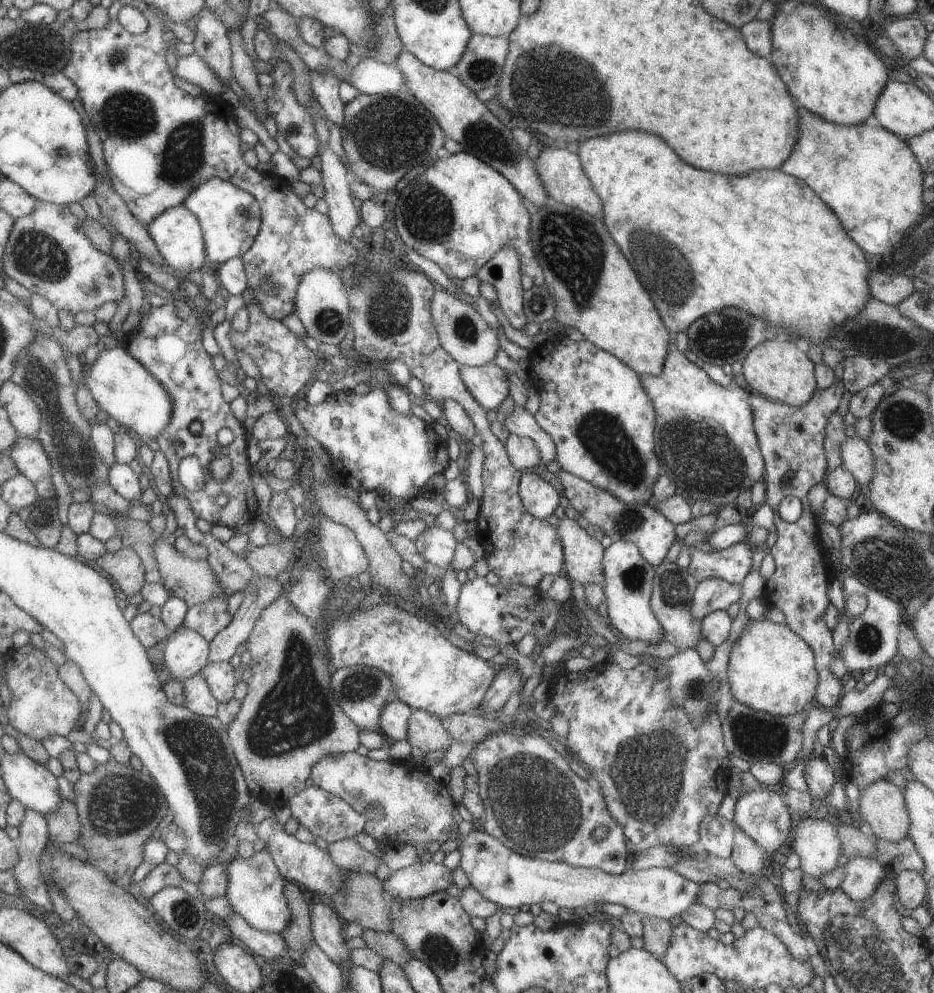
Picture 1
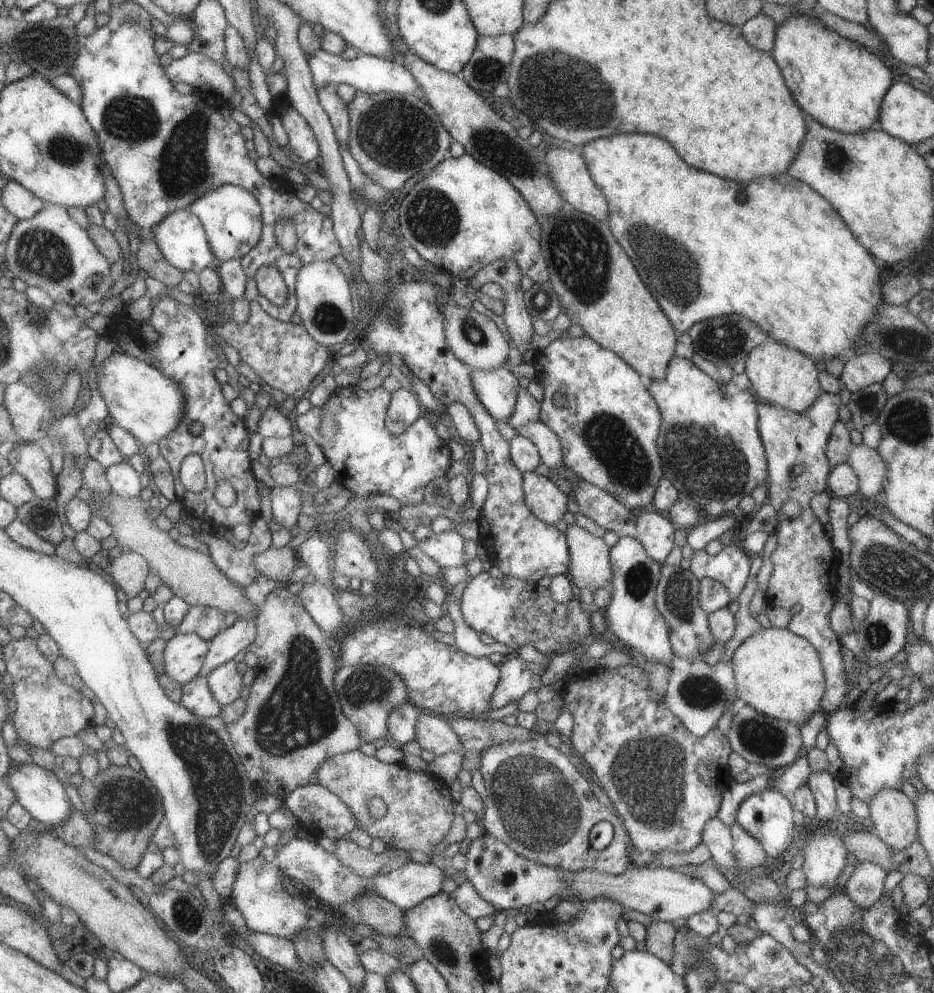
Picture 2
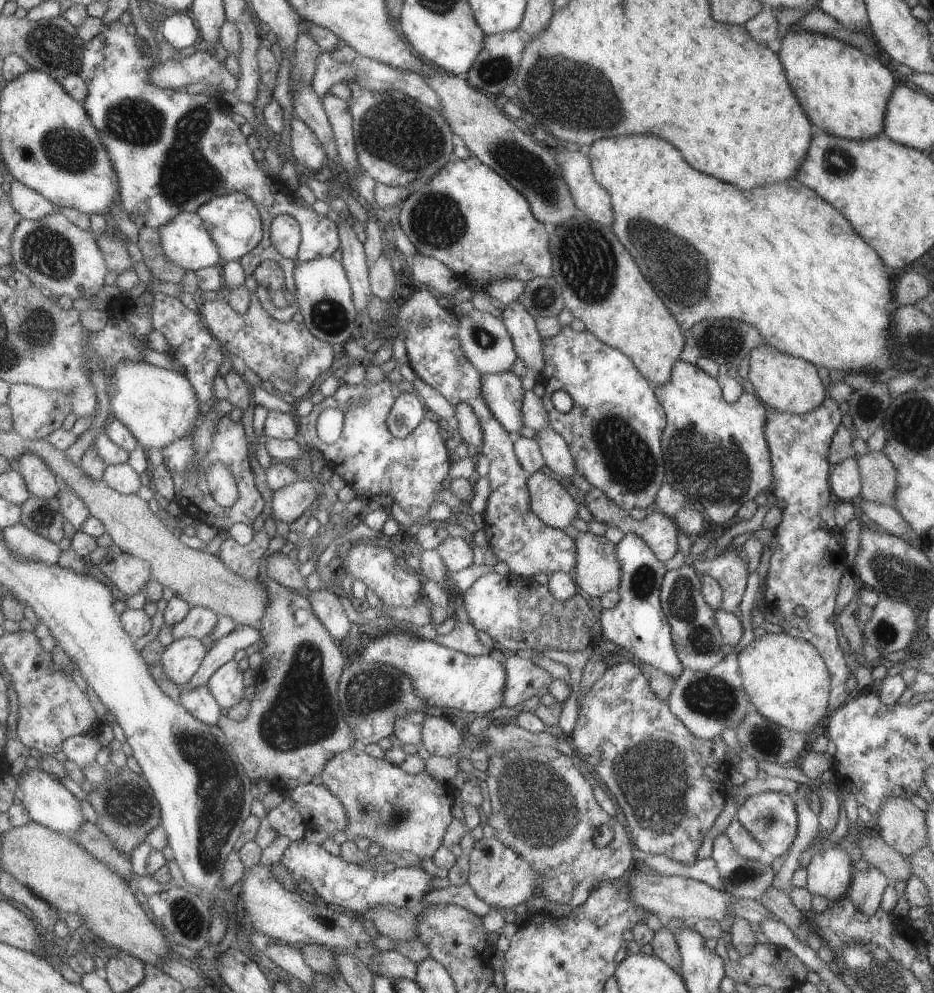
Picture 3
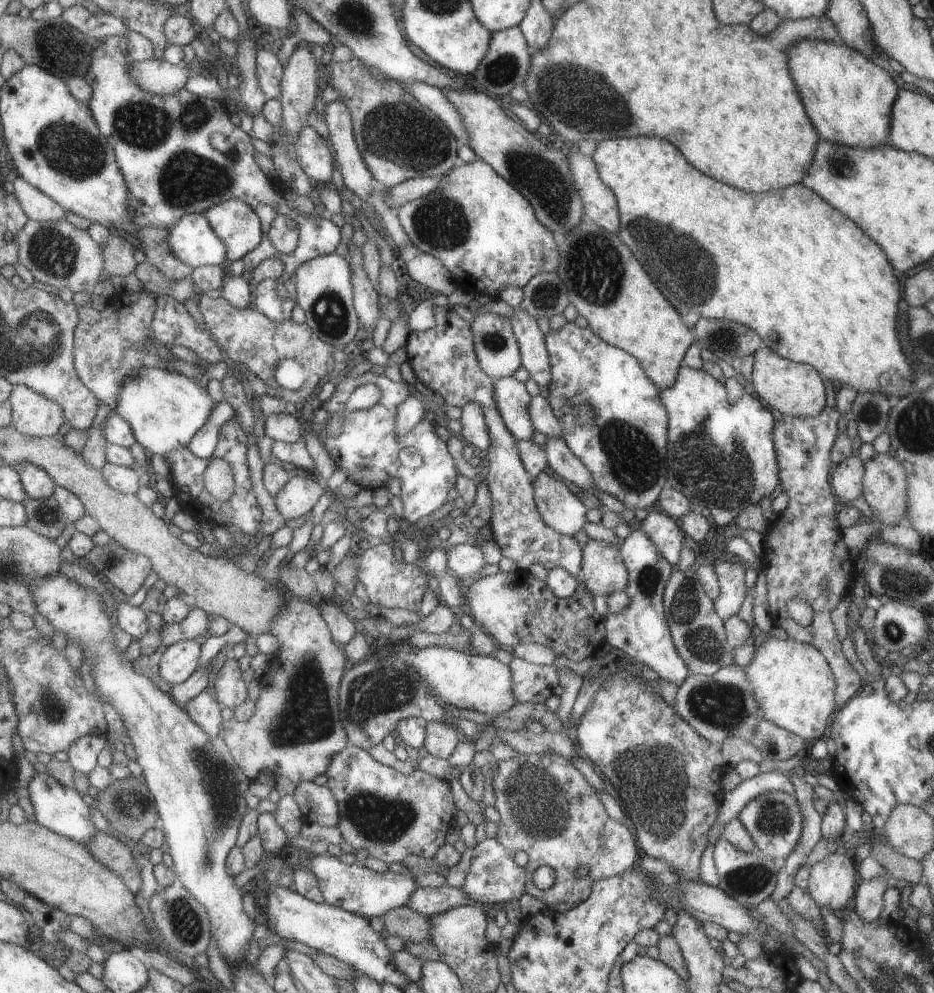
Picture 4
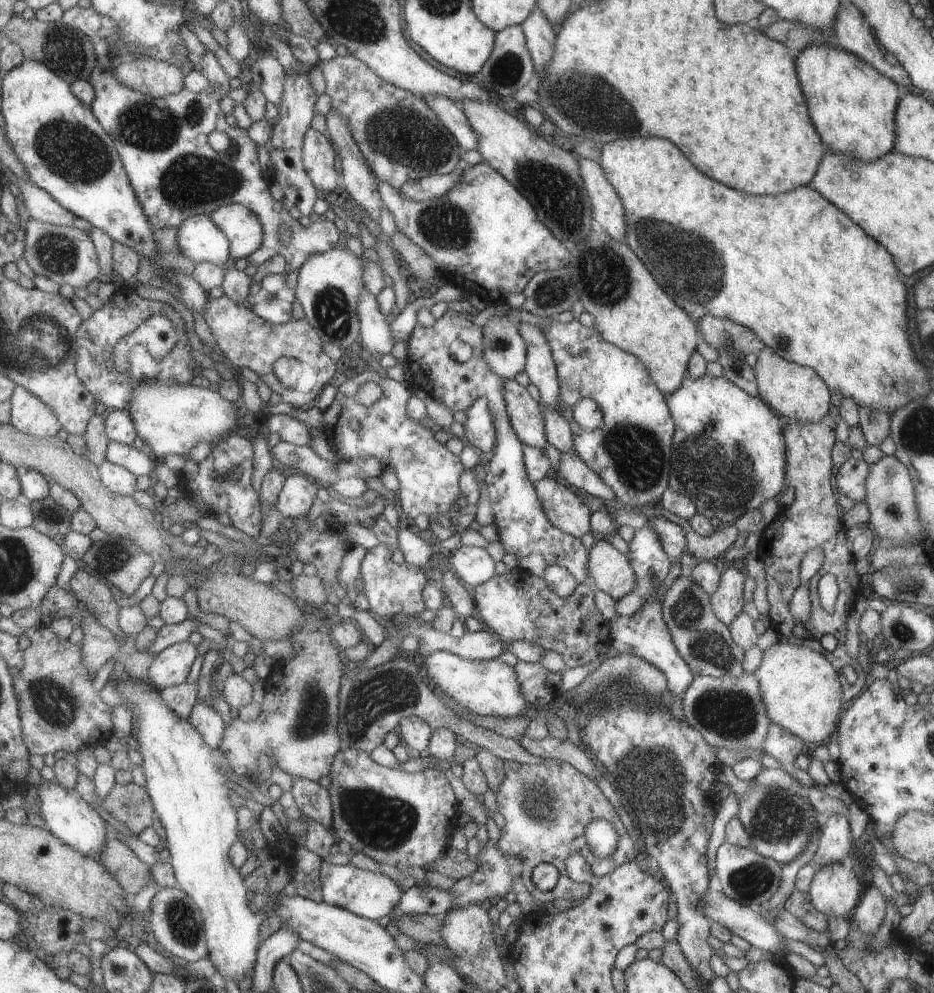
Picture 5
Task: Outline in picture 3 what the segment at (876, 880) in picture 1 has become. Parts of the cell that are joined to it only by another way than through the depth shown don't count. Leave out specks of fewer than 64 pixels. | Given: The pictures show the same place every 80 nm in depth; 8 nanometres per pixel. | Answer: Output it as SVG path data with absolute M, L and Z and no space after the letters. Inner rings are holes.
M869 866L865 871L854 870L847 895L859 912L872 915L879 907L881 894L888 884L888 878L877 867Z

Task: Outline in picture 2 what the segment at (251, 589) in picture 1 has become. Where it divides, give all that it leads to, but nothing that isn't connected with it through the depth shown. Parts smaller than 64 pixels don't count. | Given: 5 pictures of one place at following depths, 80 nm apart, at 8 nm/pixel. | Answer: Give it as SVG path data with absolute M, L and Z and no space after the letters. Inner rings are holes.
M239 617L231 626L221 629L208 640L208 651L199 675L206 676L216 666L231 660L237 652L247 648L255 635L256 622L253 617Z

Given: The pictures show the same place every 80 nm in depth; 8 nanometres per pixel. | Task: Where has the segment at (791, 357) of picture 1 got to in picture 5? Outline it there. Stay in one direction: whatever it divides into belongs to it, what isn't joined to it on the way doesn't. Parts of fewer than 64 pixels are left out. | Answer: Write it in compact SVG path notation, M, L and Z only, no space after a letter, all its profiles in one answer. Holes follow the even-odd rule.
M764 346L756 353L756 363L752 369L758 397L783 421L817 422L829 410L830 390L812 368L785 360Z

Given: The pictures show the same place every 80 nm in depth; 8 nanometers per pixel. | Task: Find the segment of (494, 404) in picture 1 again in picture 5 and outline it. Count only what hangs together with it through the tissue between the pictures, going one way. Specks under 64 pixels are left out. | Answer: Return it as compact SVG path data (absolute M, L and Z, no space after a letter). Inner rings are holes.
M505 379L502 397L509 424L515 436L525 445L540 448L544 452L546 441L538 402L533 400L525 387L515 379Z

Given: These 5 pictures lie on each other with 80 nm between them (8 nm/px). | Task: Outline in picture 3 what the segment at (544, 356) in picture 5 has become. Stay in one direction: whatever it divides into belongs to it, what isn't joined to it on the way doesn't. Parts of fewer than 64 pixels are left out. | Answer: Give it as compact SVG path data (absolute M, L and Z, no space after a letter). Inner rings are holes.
M517 298L505 305L502 310L502 321L513 343L516 357L538 382L544 360L542 338L537 332L534 318Z

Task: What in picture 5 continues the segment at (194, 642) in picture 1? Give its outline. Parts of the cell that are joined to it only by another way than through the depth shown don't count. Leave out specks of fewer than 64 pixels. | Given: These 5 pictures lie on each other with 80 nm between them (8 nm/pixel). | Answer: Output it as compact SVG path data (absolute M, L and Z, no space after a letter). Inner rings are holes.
M181 641L158 652L151 664L146 667L146 681L157 691L165 687L185 683L189 667L197 656L195 646Z

